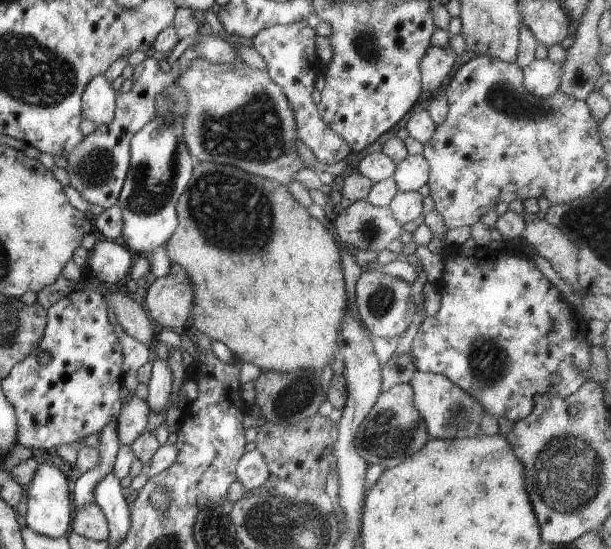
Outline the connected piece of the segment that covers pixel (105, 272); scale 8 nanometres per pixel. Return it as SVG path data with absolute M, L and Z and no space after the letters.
M97 241L89 251L88 266L98 281L114 285L129 275L133 255L124 244Z

